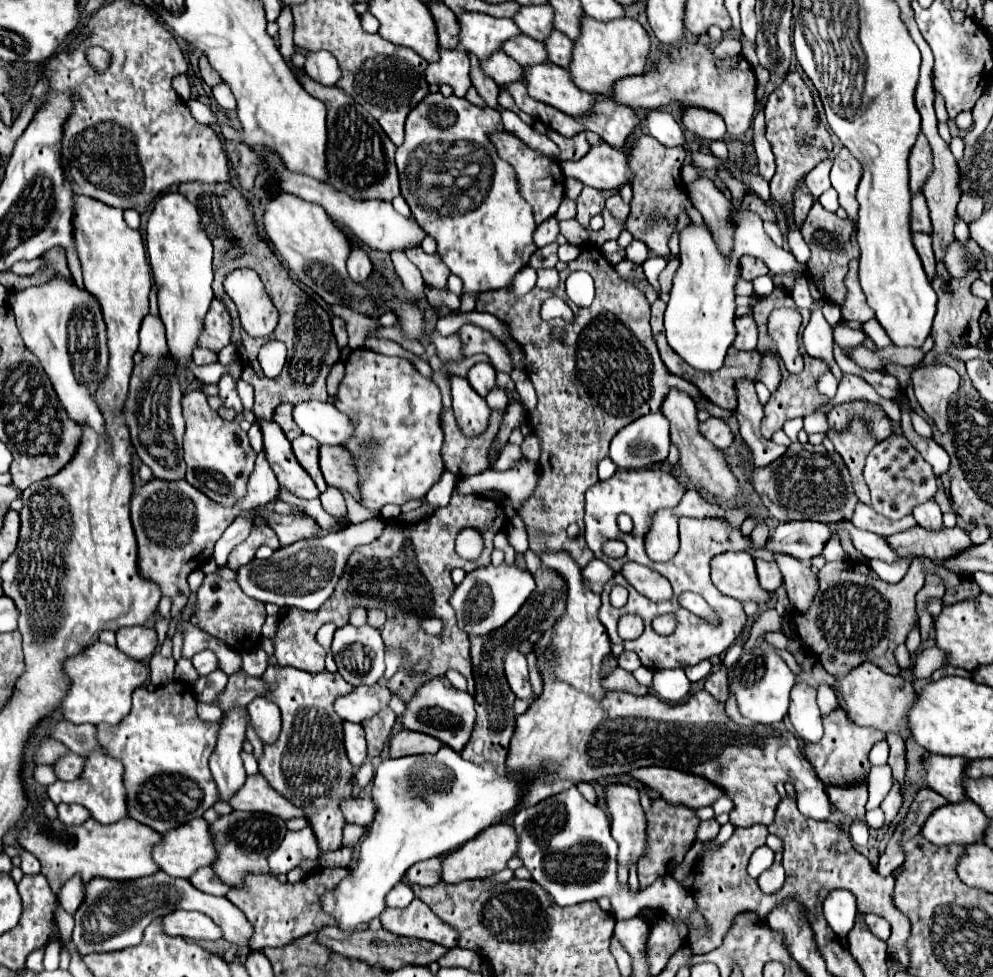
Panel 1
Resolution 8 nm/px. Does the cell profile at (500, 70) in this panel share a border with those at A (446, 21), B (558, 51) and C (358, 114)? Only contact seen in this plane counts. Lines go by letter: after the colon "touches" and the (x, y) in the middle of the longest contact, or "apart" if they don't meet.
A: apart
B: apart
C: apart

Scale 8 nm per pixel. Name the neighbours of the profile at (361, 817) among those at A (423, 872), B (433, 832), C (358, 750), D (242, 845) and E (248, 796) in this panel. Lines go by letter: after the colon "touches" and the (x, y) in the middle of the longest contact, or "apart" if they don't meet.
A: apart
B: touches (375, 807)
C: apart
D: apart
E: apart

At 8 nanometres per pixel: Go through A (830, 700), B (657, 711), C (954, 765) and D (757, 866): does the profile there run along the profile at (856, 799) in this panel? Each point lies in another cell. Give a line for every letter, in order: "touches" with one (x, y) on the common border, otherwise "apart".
A: apart
B: touches (827, 796)
C: apart
D: apart

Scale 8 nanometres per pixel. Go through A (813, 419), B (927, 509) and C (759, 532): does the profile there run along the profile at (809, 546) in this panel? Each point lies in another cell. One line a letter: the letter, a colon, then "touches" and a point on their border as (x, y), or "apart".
A: apart
B: apart
C: touches (767, 538)

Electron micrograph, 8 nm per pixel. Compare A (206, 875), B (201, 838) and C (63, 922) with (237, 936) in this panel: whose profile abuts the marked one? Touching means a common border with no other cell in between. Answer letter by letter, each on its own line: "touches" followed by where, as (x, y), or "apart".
A: touches (204, 891)
B: touches (174, 875)
C: touches (73, 927)

